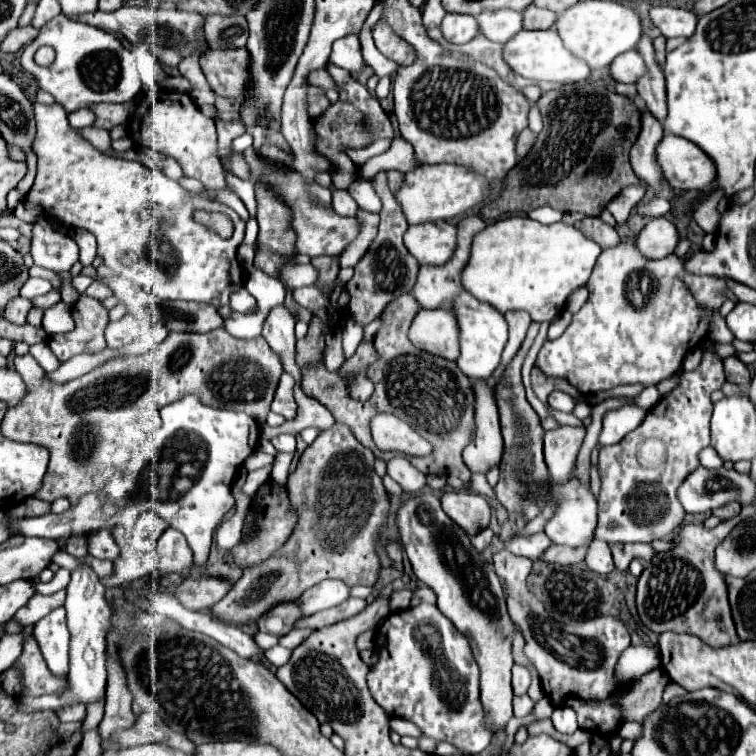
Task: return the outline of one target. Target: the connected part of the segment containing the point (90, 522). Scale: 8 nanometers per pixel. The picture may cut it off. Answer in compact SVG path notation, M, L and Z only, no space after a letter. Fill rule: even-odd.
M186 394L162 408L162 428L134 456L126 470L114 474L98 492L90 492L62 514L24 518L14 524L14 532L40 538L70 538L94 534L102 528L132 524L142 512L156 510L170 528L185 535L194 550L194 564L204 574L204 564L213 541L214 530L234 508L232 484L238 466L258 444L258 422L244 412L212 408L196 394Z

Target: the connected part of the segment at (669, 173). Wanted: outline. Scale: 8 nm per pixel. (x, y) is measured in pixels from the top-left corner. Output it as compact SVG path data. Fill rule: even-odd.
M666 134L658 144L658 162L666 182L676 190L706 190L716 180L712 158L694 142Z

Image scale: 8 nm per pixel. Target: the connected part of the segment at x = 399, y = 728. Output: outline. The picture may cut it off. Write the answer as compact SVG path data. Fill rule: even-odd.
M390 720L390 728L394 732L398 732L400 736L414 736L418 738L418 728L414 728L414 724L410 724L408 720Z

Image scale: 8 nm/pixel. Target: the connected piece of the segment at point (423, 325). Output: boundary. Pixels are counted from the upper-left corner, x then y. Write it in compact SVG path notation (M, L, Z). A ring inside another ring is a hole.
M448 308L420 310L408 332L410 340L436 356L458 360L460 356L460 328L456 314Z

